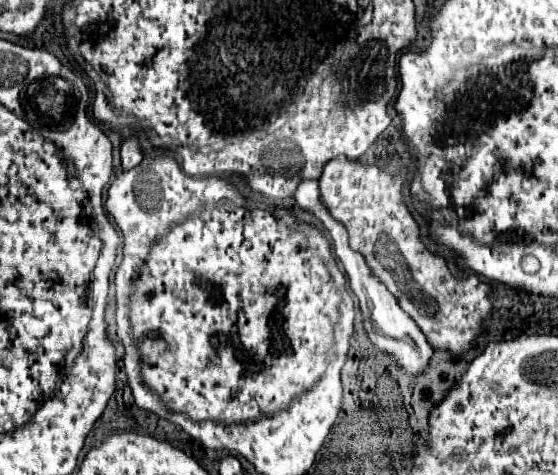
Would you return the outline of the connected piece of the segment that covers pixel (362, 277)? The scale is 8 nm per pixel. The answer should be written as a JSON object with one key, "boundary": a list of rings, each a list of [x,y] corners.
{"boundary":[[[301,179],[297,191],[295,191],[295,199],[297,203],[311,211],[327,229],[331,241],[333,241],[333,249],[337,259],[343,263],[347,277],[349,277],[349,285],[353,289],[353,293],[359,297],[359,305],[361,305],[361,313],[363,313],[363,323],[365,323],[365,331],[369,333],[369,339],[377,345],[377,349],[381,349],[383,353],[391,355],[393,359],[399,361],[399,365],[405,369],[405,373],[409,375],[419,375],[425,367],[427,361],[433,355],[433,349],[429,347],[423,331],[417,327],[417,323],[399,307],[397,299],[387,291],[387,287],[369,271],[369,265],[365,263],[365,259],[361,257],[359,251],[353,251],[349,247],[349,235],[347,229],[341,221],[333,219],[327,211],[327,207],[321,203],[321,191],[319,191],[319,181],[317,179]]]}

